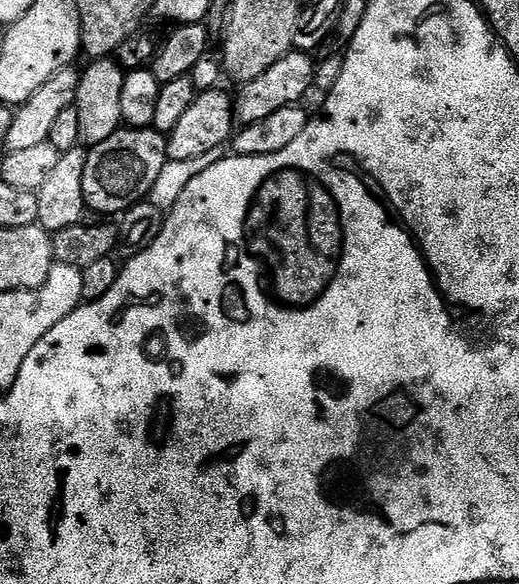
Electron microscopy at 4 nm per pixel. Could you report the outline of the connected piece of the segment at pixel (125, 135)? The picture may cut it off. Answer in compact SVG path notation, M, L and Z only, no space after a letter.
M120 128L109 140L90 147L85 164L85 200L88 207L104 216L122 215L123 211L150 195L157 176L167 163L167 139L154 128Z

